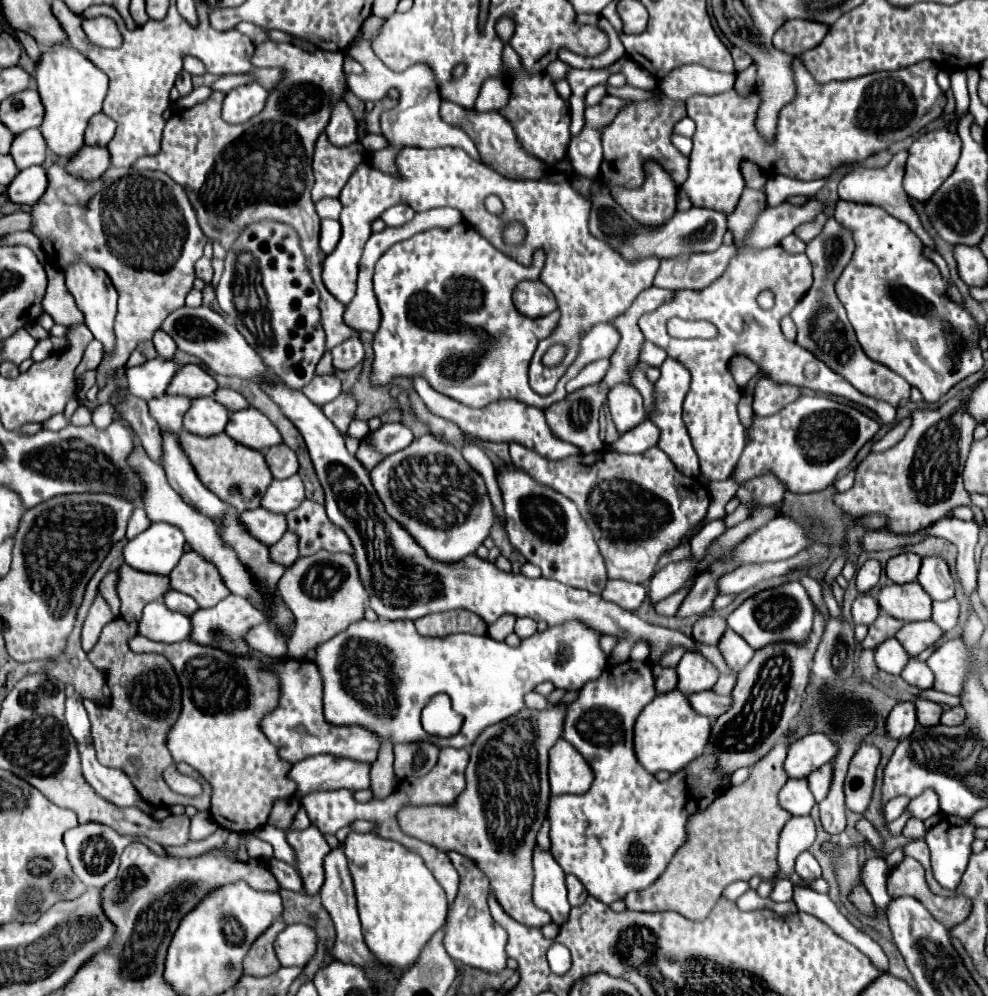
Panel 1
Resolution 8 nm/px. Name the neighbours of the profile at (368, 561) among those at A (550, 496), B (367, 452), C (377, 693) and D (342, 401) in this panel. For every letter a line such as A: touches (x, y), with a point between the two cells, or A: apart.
A: touches (571, 586)
B: touches (362, 463)
C: touches (580, 622)
D: touches (331, 422)

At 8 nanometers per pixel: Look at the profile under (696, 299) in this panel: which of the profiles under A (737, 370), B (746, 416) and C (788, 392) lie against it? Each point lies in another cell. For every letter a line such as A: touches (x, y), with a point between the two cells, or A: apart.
A: touches (731, 372)
B: touches (738, 415)
C: touches (783, 383)

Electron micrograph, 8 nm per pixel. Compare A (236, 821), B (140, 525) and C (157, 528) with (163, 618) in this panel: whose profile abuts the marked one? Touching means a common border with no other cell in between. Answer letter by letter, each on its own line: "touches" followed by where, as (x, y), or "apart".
A: touches (161, 641)
B: apart
C: apart

